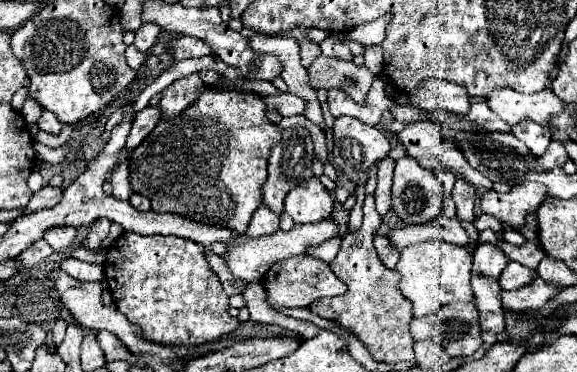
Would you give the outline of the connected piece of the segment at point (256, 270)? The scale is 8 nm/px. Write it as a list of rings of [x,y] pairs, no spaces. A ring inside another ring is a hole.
[[[324,219],[320,223],[294,225],[290,231],[278,231],[270,237],[250,239],[248,235],[238,235],[232,243],[226,243],[228,251],[226,251],[226,255],[222,255],[222,259],[224,259],[226,267],[230,269],[230,273],[234,273],[234,277],[238,277],[242,281],[260,281],[262,275],[270,269],[270,265],[274,265],[274,261],[300,255],[300,253],[304,253],[304,249],[308,245],[320,245],[322,241],[334,237],[336,231],[338,231],[338,227],[330,219]]]

